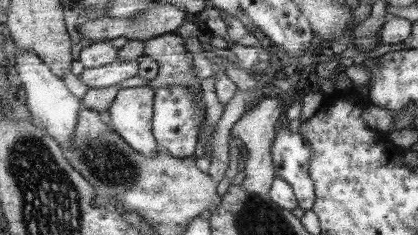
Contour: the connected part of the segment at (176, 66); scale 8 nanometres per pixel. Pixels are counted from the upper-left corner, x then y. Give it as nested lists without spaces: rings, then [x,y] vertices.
[[[179,33],[154,36],[144,41],[144,54],[157,61],[159,70],[147,86],[190,86],[201,90],[201,79],[193,71],[193,53],[185,47],[185,39]]]

